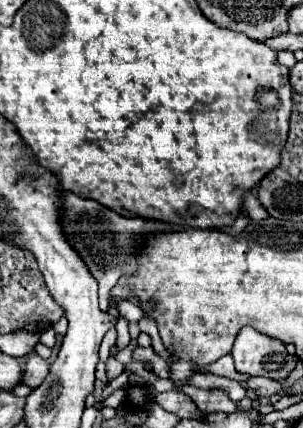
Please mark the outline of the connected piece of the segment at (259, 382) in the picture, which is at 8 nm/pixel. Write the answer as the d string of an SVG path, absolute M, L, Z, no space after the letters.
M250 378L246 382L240 382L244 390L254 390L258 396L272 396L278 394L284 388L284 382L276 382L270 378Z

